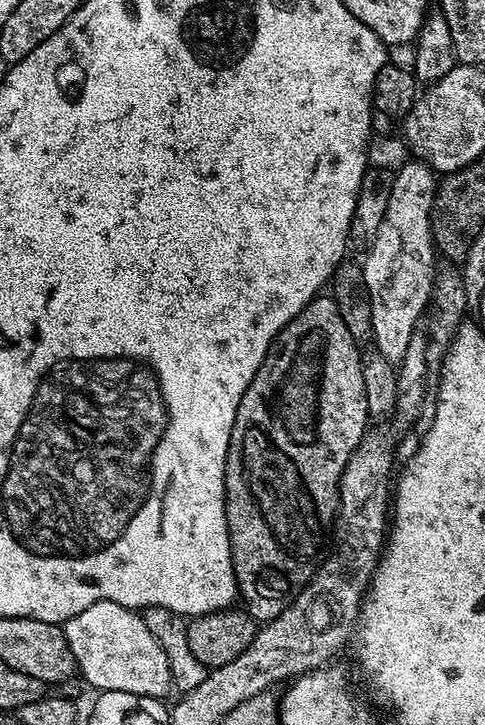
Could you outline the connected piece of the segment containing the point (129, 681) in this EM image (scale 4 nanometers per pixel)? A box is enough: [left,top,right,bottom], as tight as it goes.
[63,602,173,699]

